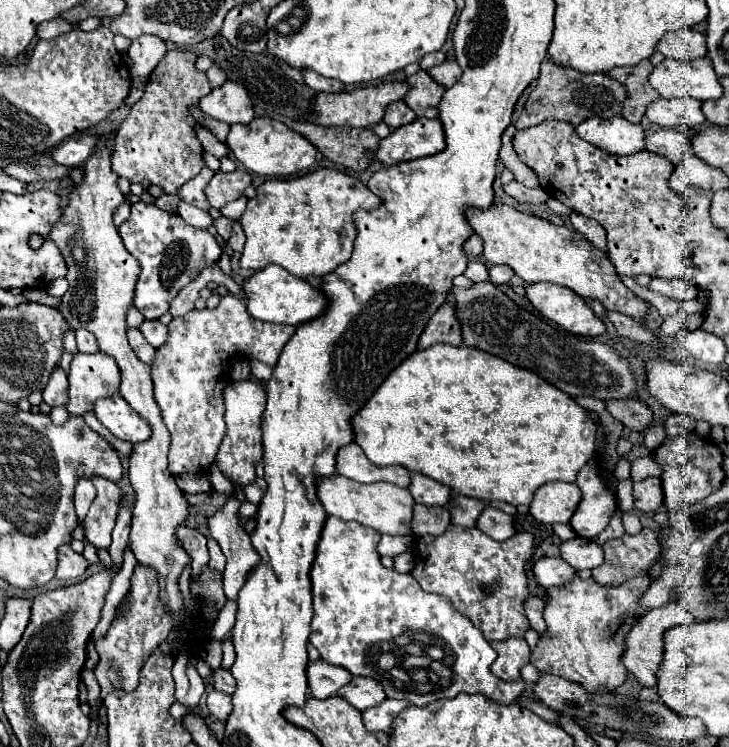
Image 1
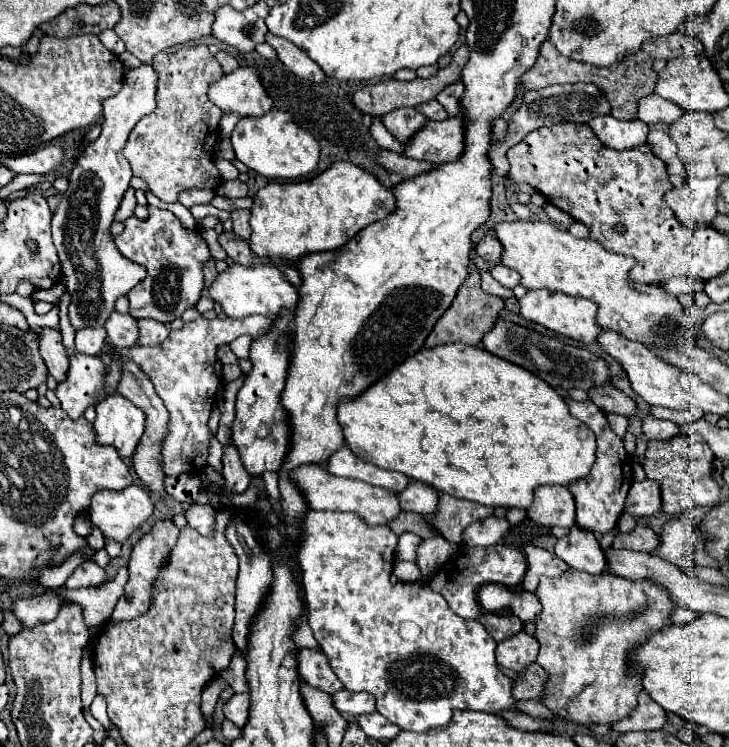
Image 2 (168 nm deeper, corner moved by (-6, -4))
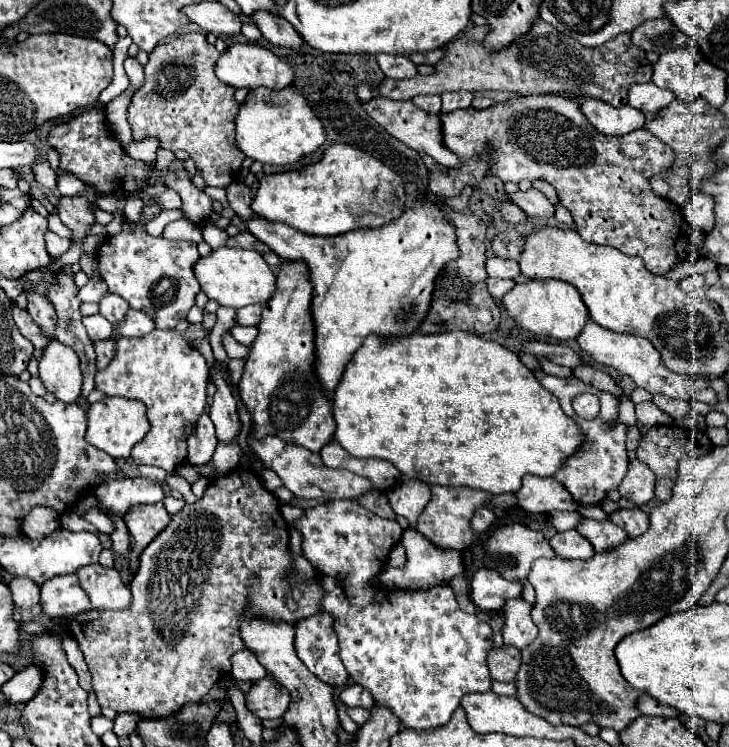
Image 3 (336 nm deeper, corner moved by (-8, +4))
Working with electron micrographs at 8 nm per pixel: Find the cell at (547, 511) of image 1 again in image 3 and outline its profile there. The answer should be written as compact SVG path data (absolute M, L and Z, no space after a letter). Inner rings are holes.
M528 474L522 480L520 490L516 492L518 504L532 514L546 514L546 512L570 512L578 510L578 504L570 496L566 488L562 488L554 478L540 478Z

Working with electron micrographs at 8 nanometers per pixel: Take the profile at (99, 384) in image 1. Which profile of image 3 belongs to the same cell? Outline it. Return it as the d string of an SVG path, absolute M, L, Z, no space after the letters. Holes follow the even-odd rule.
M52 340L38 360L40 380L46 390L62 402L78 402L82 390L82 370L78 356L68 346Z

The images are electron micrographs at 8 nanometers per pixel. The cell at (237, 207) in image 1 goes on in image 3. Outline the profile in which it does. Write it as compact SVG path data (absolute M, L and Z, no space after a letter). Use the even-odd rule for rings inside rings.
M162 210L158 216L154 216L154 218L152 218L148 224L144 224L144 226L146 226L146 232L148 232L148 234L152 234L152 236L162 236L164 226L166 226L168 222L172 222L172 220L178 220L178 218L184 218L180 210Z

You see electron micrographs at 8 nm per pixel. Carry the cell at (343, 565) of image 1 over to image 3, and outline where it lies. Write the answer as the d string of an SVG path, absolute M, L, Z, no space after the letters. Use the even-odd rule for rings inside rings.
M332 500L306 510L306 516L292 524L302 532L302 550L308 562L320 572L320 582L326 590L322 600L324 612L336 618L334 632L340 642L340 658L350 674L350 680L366 686L378 704L388 706L404 726L414 730L428 730L450 720L452 712L468 692L488 692L490 674L486 666L488 650L492 648L492 630L486 622L460 610L454 592L448 584L428 590L394 590L384 592L382 602L374 602L378 588L374 588L380 570L384 568L390 548L402 538L402 528L396 520L386 520L360 506L356 500Z

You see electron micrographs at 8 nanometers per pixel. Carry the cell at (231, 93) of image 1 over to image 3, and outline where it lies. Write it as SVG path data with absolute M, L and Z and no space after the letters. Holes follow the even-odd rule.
M232 44L226 48L226 52L218 58L216 62L216 76L234 88L258 88L258 86L266 86L266 88L274 88L274 90L282 90L286 88L292 80L294 80L294 72L290 68L290 64L276 56L272 50L260 46L260 44Z

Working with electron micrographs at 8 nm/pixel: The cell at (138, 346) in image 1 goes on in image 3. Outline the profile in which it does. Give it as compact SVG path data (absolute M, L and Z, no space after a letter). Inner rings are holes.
M110 292L104 294L104 298L100 300L100 314L104 318L108 318L114 326L124 318L124 314L126 314L128 308L130 306L128 306L128 302L124 298L120 298L116 294L110 294Z

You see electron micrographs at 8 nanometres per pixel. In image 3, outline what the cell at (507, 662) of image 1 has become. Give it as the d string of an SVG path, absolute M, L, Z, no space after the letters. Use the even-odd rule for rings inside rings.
M514 598L506 602L506 606L502 608L502 616L506 618L502 626L504 644L510 644L522 650L536 638L538 630L530 618L530 610L532 606L522 598Z

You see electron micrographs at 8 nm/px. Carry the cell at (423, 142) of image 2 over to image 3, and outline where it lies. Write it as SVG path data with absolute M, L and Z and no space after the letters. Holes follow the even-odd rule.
M534 94L534 96L514 96L508 100L504 110L494 116L494 106L486 110L466 108L442 114L442 134L444 144L458 154L462 160L488 156L490 174L496 174L502 182L520 182L520 180L546 180L550 182L560 196L564 208L570 210L576 232L592 244L612 246L628 256L640 256L644 266L652 274L666 274L678 258L686 252L702 252L702 240L676 240L682 230L680 210L654 196L648 186L650 174L658 174L674 162L674 152L662 144L646 128L634 130L624 136L604 136L592 128L592 124L582 116L578 100L560 94Z

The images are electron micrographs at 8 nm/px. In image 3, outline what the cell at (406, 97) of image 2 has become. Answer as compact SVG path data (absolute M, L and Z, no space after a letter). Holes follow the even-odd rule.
M540 18L534 20L532 28L522 34L522 38L514 40L510 46L502 50L488 50L484 46L484 38L490 32L488 26L474 26L464 32L462 38L454 38L448 48L446 56L436 64L436 72L430 76L420 76L416 74L410 80L390 80L386 78L380 86L380 94L392 100L412 100L418 94L444 94L444 92L482 92L482 90L498 90L498 92L516 92L522 96L528 94L546 94L546 92L566 92L574 96L590 96L604 100L612 106L622 106L626 104L626 92L632 84L638 82L650 82L652 76L652 64L646 60L646 54L632 44L630 34L618 34L616 38L604 42L598 48L586 48L568 34L562 34L554 26L542 22Z

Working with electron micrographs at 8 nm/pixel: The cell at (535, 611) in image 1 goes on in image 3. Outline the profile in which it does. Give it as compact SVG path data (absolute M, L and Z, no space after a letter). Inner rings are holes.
M480 568L470 578L470 598L482 612L500 612L508 598L520 594L522 584L502 578L494 568Z

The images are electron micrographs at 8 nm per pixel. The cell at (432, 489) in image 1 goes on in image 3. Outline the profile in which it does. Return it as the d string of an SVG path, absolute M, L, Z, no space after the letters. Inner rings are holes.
M402 480L400 484L396 484L388 494L388 504L390 508L398 514L404 516L410 526L414 526L414 522L418 520L418 516L422 514L422 510L426 508L428 500L430 500L430 486L426 482L420 480Z

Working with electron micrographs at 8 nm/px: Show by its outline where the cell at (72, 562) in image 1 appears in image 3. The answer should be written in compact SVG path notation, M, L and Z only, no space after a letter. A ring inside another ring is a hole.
M94 564L80 568L76 574L82 588L88 592L94 610L126 610L126 606L130 606L130 588L124 586L116 568Z

